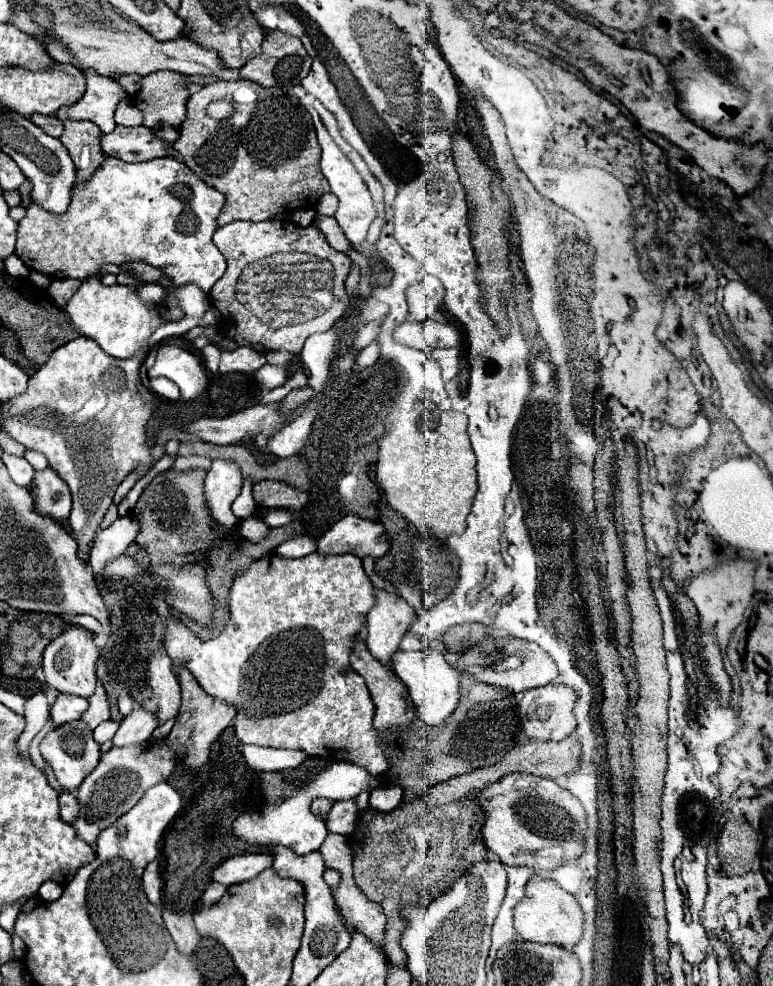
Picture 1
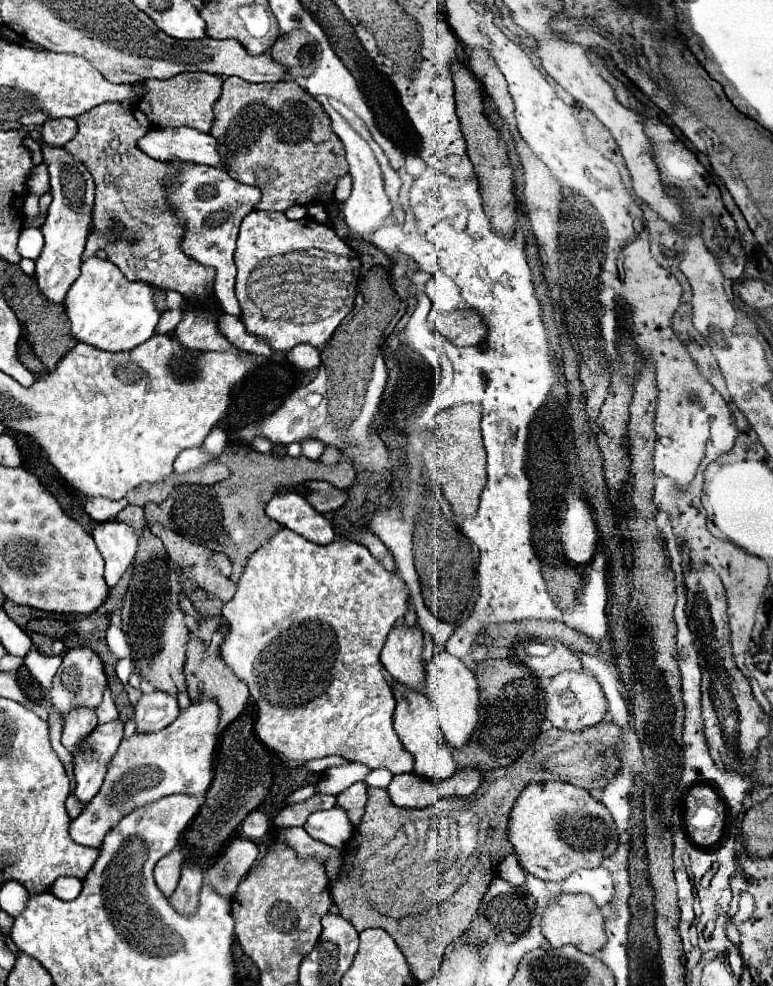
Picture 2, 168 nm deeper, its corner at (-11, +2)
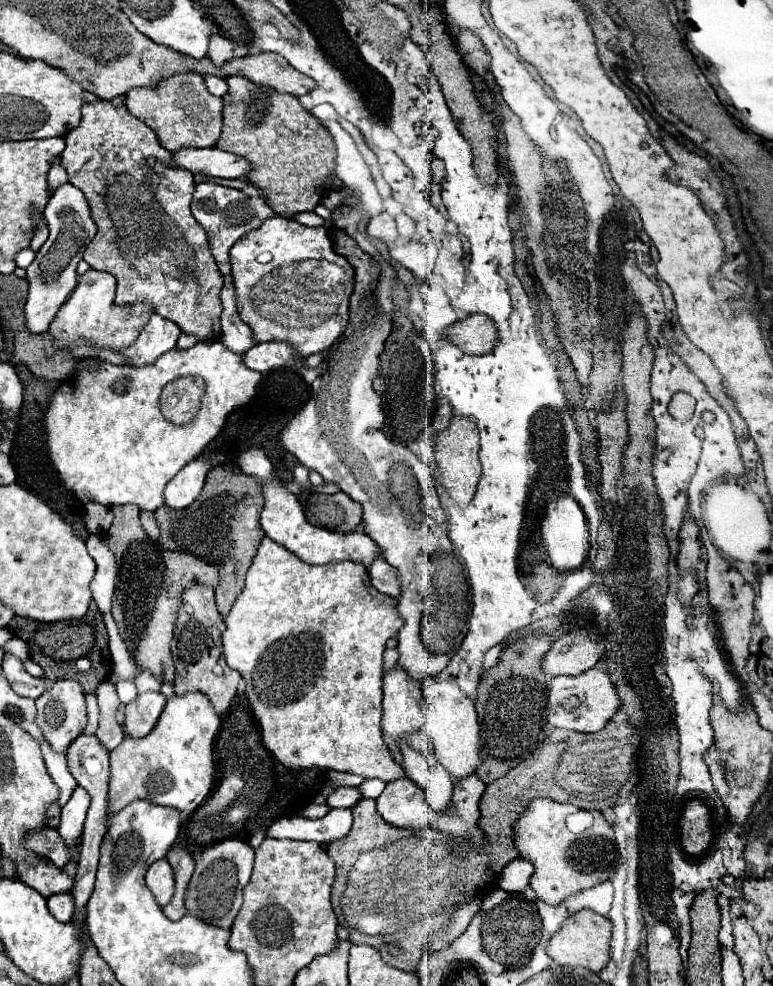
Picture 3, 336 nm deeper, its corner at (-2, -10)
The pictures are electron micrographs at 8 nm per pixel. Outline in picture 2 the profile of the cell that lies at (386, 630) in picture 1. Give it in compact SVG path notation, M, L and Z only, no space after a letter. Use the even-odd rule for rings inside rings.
M395 627L381 651L381 663L393 681L423 693L427 675L421 653L423 633L417 627Z

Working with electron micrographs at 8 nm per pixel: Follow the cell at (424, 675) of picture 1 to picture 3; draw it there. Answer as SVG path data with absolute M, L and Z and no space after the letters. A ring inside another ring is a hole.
M444 673L442 679L430 679L424 683L424 703L426 703L426 721L424 733L430 737L438 761L448 769L448 773L456 779L468 777L480 765L480 725L478 715L474 709L474 701L458 689L454 681L446 681Z

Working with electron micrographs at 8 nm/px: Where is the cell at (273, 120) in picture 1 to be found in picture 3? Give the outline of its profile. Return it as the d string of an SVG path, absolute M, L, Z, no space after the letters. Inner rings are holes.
M230 77L226 83L228 93L222 97L222 135L216 147L250 163L246 181L260 189L274 215L294 217L302 211L314 211L332 191L336 145L328 129L294 95L258 87L244 77Z

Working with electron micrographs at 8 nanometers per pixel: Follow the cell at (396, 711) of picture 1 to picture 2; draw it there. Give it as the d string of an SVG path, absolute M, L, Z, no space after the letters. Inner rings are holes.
M393 683L393 695L397 699L395 707L395 731L403 743L403 747L415 757L415 773L443 781L449 779L457 771L457 763L453 761L451 747L447 747L447 741L443 739L443 733L439 731L437 725L429 719L429 701L419 701L419 693L411 691L399 683Z

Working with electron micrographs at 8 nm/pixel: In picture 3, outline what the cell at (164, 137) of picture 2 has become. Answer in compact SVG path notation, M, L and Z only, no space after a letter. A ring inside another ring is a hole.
M182 147L180 151L174 151L172 167L186 169L192 175L206 175L220 179L240 179L250 169L248 161L232 153L220 151L218 147L210 147L210 149Z

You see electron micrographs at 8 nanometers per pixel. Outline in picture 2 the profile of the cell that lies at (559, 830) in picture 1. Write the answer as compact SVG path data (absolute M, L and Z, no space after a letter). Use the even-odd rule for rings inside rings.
M545 781L545 783L529 783L521 795L515 801L515 807L511 811L511 823L509 823L509 841L515 847L515 853L519 857L521 867L527 869L527 873L543 879L543 881L563 881L577 869L595 869L601 865L601 861L609 855L613 855L619 847L619 833L617 825L607 811L607 807L591 797L589 791L575 787L571 783L563 781Z

